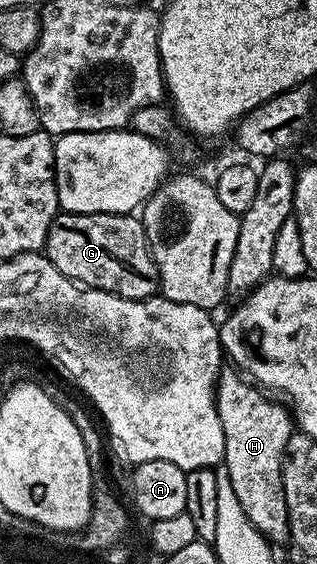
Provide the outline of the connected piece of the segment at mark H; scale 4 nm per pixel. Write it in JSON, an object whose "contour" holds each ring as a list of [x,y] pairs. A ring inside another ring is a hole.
{"contour":[[[225,367],[217,374],[217,410],[223,423],[225,460],[223,468],[231,475],[231,487],[243,506],[247,519],[266,541],[290,540],[287,499],[283,495],[283,459],[289,438],[295,432],[292,412],[280,400],[262,391],[236,368]]]}

